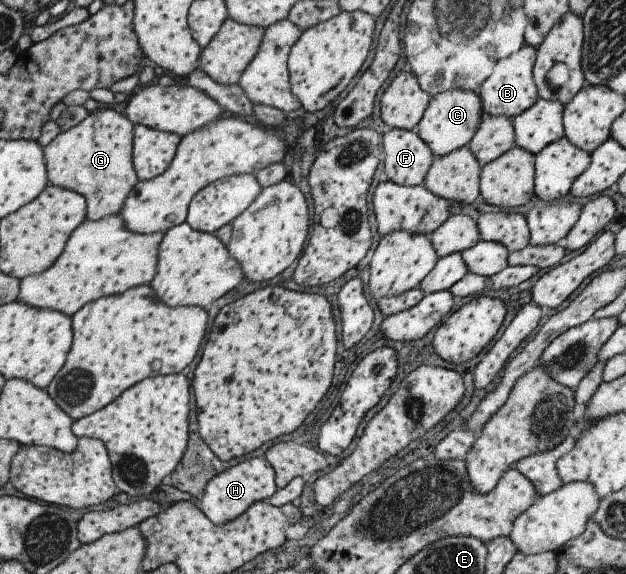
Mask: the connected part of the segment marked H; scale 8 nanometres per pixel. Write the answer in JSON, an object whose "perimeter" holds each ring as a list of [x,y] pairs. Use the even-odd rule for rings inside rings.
{"perimeter":[[[264,457],[244,460],[208,481],[200,498],[201,511],[217,525],[225,525],[246,512],[252,504],[267,501],[277,491],[275,470]]]}

